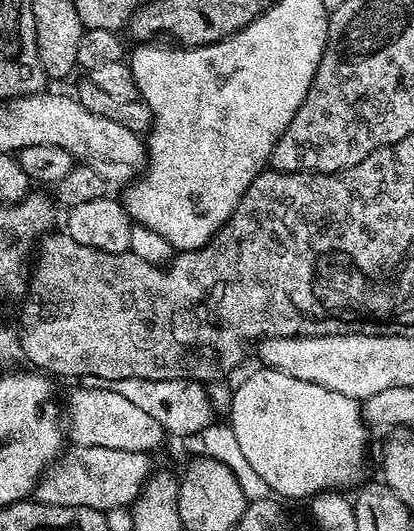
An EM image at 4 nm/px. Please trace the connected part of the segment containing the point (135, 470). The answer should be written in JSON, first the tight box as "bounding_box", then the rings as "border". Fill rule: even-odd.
{"bounding_box":[34,446,152,513],"border":[[[109,446],[72,447],[46,468],[35,485],[34,499],[53,506],[85,506],[101,513],[135,503],[152,475],[152,457],[146,452],[109,450]]]}

